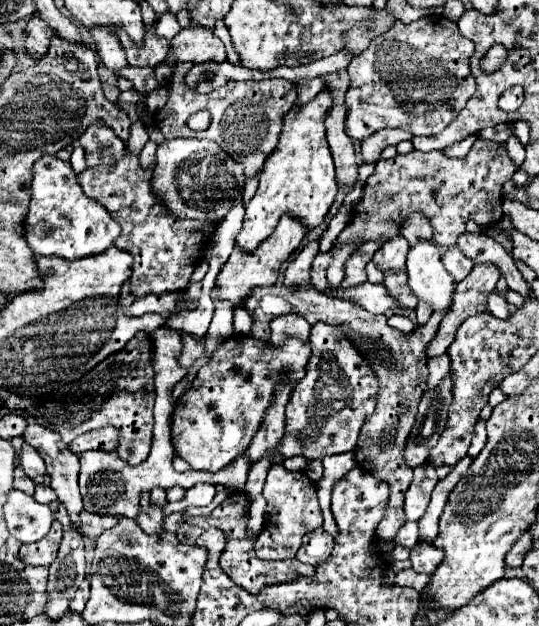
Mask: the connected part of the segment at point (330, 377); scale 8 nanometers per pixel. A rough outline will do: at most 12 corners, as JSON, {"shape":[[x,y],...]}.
{"shape":[[341,326],[311,328],[281,446],[243,488],[283,458],[351,452],[375,410],[375,374]]}

